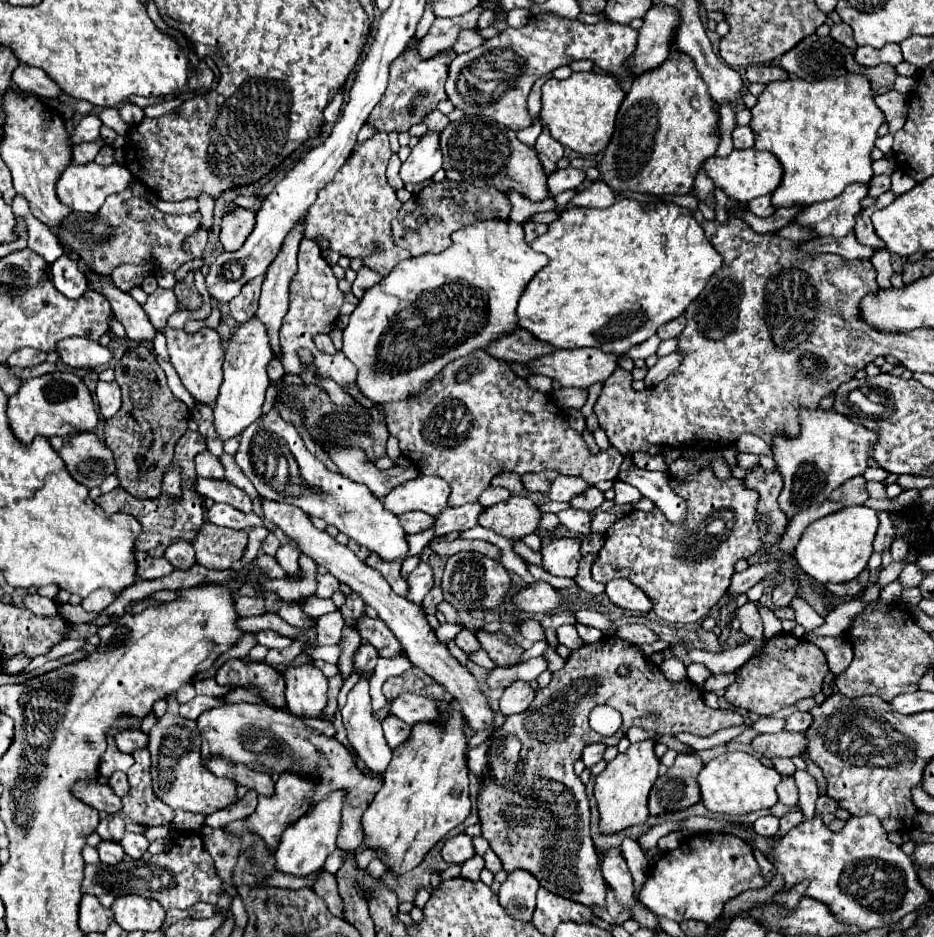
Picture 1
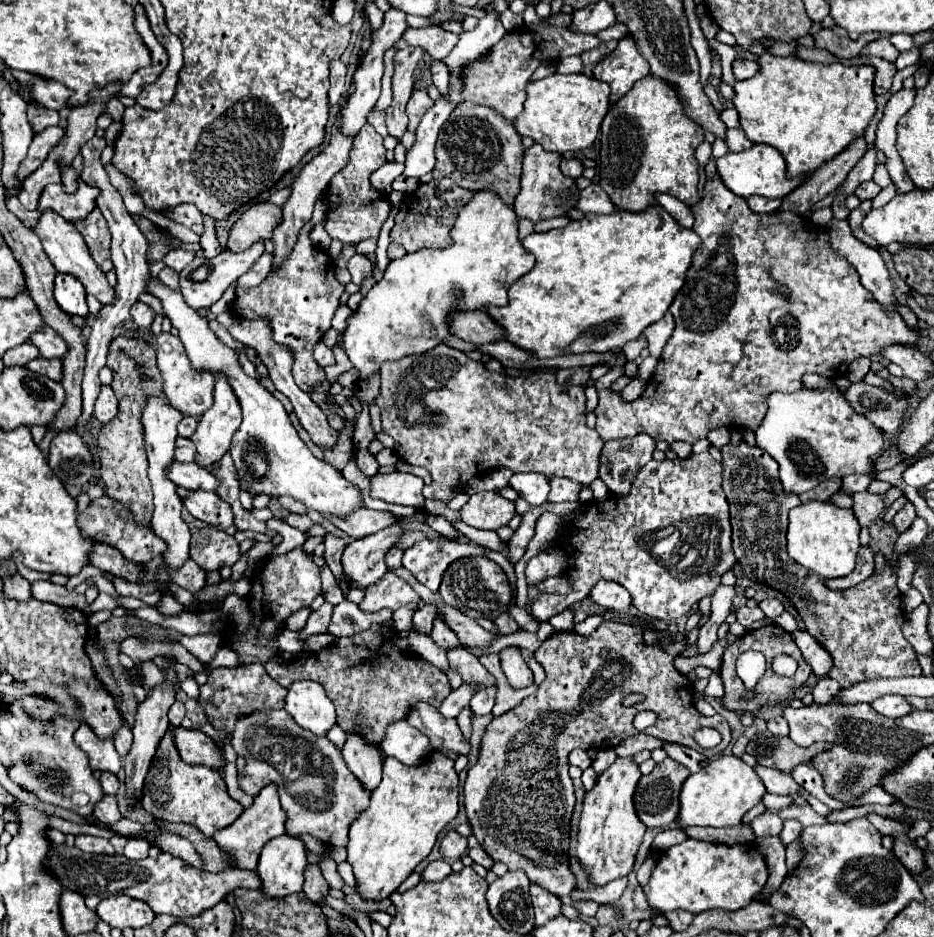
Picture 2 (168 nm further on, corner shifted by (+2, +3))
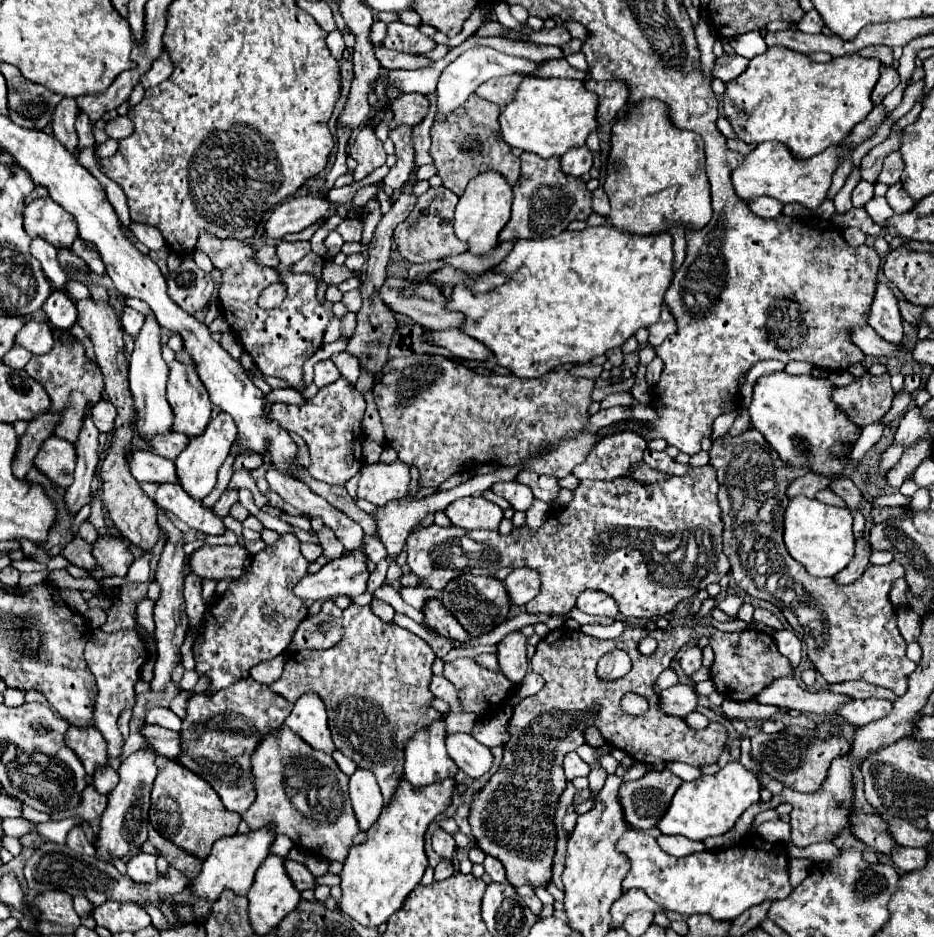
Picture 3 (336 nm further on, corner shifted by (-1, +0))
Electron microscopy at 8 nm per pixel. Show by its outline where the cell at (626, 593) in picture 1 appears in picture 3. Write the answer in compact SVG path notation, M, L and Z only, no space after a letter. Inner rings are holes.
M585 591L577 597L575 607L583 613L589 615L603 615L603 617L617 617L619 609L617 605L613 605L613 601L609 601L609 597L605 597L603 593L597 591Z

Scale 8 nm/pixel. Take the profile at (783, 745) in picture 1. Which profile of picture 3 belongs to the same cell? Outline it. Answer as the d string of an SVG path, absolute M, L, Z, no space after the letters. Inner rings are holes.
M793 725L793 729L783 729L779 733L767 735L759 731L757 735L751 737L751 753L755 759L761 761L763 769L781 781L785 787L791 787L801 793L815 793L821 789L823 781L827 779L827 769L835 757L847 755L849 753L849 743L841 735L833 735L827 739L819 739L815 735L815 729Z

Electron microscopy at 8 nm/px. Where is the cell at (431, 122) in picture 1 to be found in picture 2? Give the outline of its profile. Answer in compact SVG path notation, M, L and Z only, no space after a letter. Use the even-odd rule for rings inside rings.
M414 90L410 100L408 100L408 106L406 106L406 114L410 118L410 124L408 124L408 130L414 132L418 128L418 122L422 120L422 116L434 106L434 102L430 100L430 96L426 94L426 90Z

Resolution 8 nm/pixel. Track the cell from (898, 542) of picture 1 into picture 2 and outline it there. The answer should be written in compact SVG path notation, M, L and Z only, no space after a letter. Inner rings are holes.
M906 504L896 516L894 516L894 526L896 526L896 532L902 534L904 530L910 528L910 524L916 520L916 510L914 510L914 504Z

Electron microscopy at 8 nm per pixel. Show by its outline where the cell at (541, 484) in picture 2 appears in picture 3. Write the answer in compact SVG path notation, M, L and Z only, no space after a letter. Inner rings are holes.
M509 481L509 483L495 483L491 487L491 491L495 495L501 495L503 499L509 501L509 505L515 511L527 511L529 505L533 503L533 493L529 487L517 483L517 481Z

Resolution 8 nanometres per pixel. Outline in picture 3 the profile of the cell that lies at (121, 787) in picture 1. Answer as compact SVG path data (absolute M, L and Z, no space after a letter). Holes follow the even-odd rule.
M103 765L103 767L97 767L95 769L95 775L93 775L93 785L97 787L99 793L109 793L109 789L113 789L119 781L119 775L117 771L111 767L111 765Z

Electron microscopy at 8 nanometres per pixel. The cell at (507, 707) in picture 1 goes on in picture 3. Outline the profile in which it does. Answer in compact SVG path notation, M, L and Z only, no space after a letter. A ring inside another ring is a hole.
M513 631L497 643L499 669L513 683L521 683L527 673L525 645L527 645L527 637L521 631Z

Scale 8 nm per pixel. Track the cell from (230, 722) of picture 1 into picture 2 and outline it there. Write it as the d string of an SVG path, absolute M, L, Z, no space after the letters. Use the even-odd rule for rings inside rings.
M286 710L252 712L238 718L232 746L238 756L246 758L244 778L238 778L244 792L256 796L270 782L280 786L280 802L288 814L286 834L310 834L328 846L348 844L348 828L366 810L370 792L348 770L338 746L298 726Z

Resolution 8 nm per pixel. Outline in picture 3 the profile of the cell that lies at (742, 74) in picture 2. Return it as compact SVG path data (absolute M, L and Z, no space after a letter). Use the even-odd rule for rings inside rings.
M735 53L723 55L723 57L715 59L715 67L713 67L711 75L713 75L715 79L721 79L723 83L727 83L727 81L739 77L739 75L747 69L747 65L749 65L749 61L747 61L745 57L739 57L739 55L735 55Z

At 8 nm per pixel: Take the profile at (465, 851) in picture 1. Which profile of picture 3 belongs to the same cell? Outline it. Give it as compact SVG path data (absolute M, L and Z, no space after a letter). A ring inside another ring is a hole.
M437 829L431 835L431 845L433 845L433 851L441 859L451 859L453 853L455 853L455 841L453 841L453 837L447 831L443 831L443 829Z

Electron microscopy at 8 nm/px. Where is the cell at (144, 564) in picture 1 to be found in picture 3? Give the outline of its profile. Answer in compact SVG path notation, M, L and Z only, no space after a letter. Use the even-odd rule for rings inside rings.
M75 535L73 541L69 541L65 545L65 549L61 551L61 557L65 557L71 565L77 565L81 569L93 569L93 565L95 565L91 545L87 545L79 535Z

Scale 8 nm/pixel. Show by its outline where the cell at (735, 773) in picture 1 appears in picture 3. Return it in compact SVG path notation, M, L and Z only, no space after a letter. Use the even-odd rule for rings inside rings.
M739 761L727 763L717 775L703 775L697 781L681 783L675 791L669 809L657 823L663 835L683 835L693 841L705 841L711 835L723 835L733 829L741 813L759 801L759 781Z

